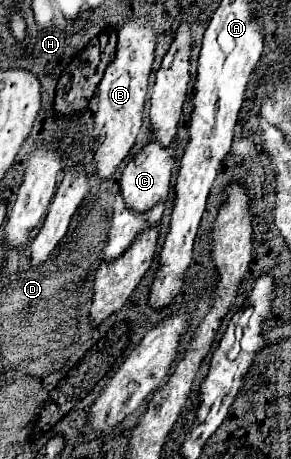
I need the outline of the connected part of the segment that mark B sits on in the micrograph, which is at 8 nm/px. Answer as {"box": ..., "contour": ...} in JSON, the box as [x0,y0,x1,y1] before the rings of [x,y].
{"box":[95,19,157,179],"contour":[[[129,19],[119,29],[117,41],[117,55],[113,63],[105,69],[105,75],[99,83],[99,109],[95,113],[95,159],[97,159],[97,173],[99,177],[107,179],[115,173],[119,163],[127,157],[129,149],[135,143],[135,137],[141,129],[143,119],[143,103],[147,93],[147,79],[151,73],[153,57],[157,47],[157,33],[151,19]]]}

